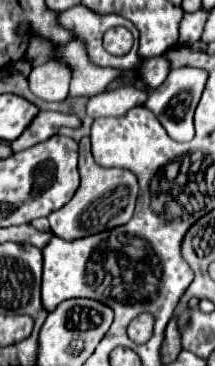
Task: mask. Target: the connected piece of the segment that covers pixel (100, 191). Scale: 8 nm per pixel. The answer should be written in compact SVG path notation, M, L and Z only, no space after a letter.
M81 146L79 154L79 174L81 174L81 186L75 192L75 196L59 210L49 214L51 232L63 240L77 240L83 236L97 234L101 230L109 230L115 226L121 226L131 220L135 198L137 198L137 178L133 172L125 168L103 168L95 164L89 146Z

